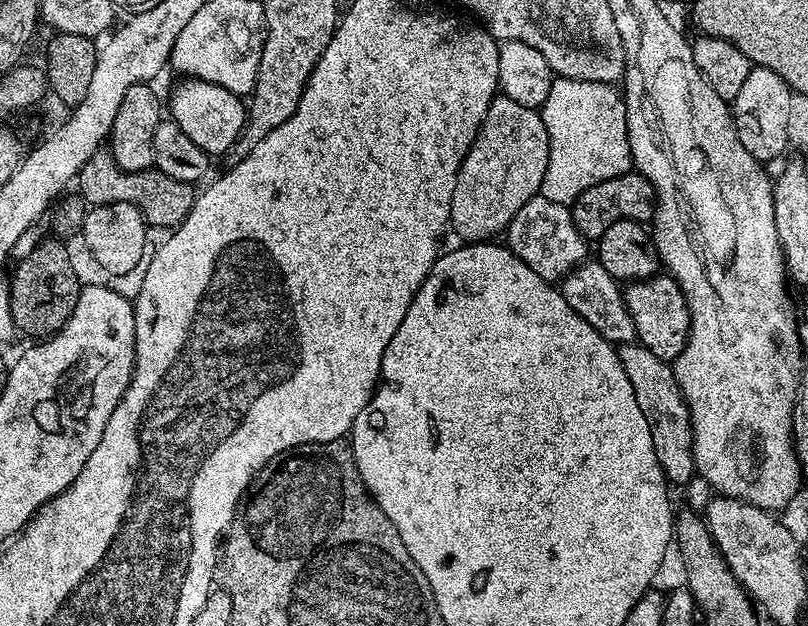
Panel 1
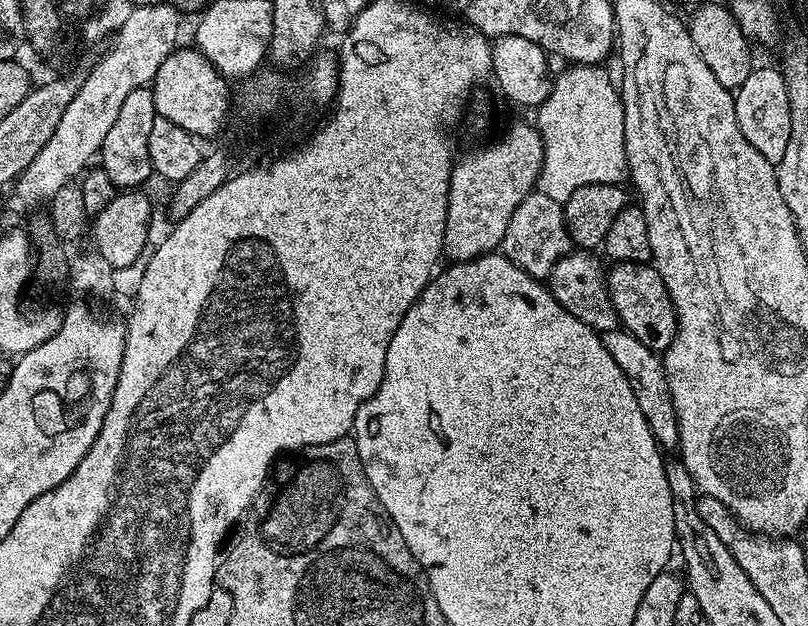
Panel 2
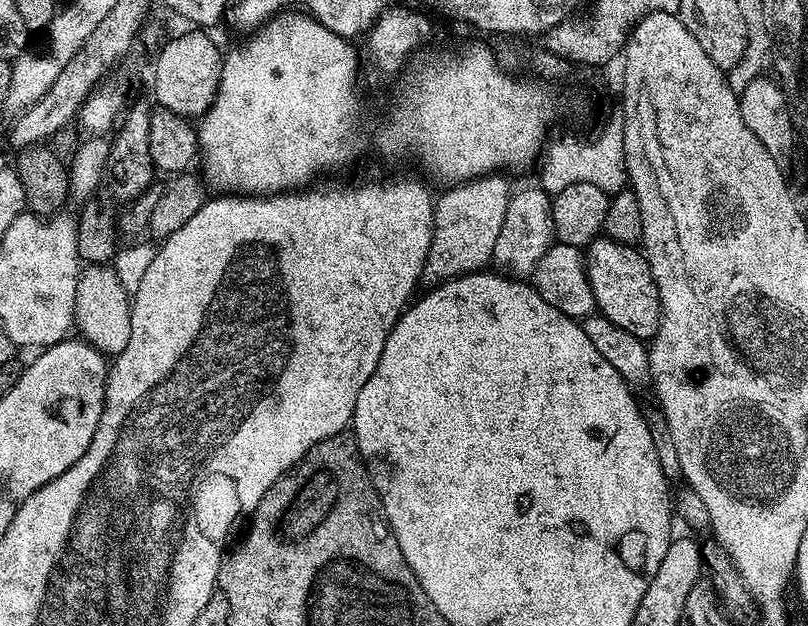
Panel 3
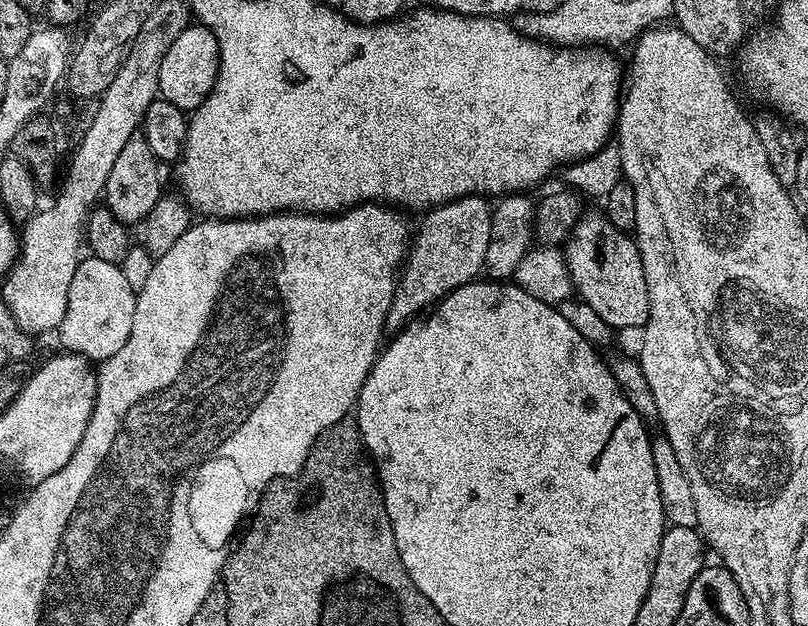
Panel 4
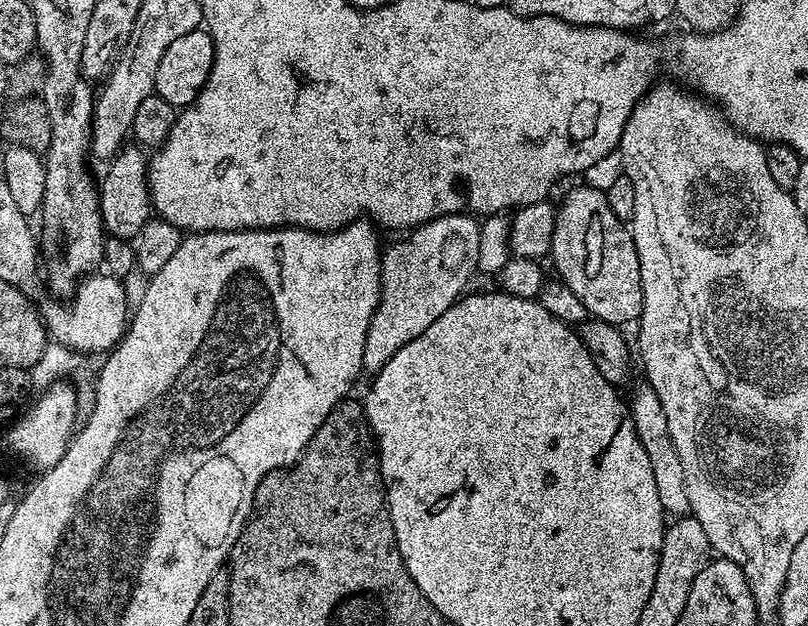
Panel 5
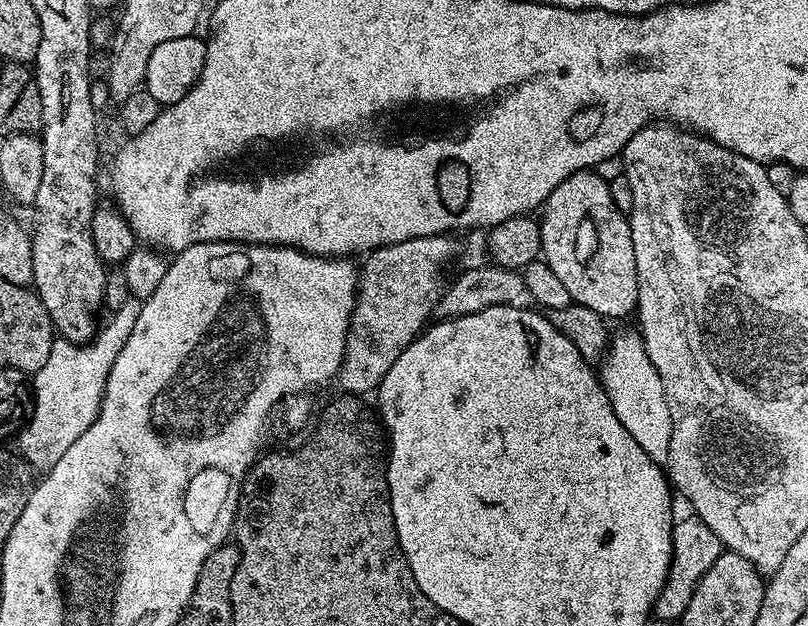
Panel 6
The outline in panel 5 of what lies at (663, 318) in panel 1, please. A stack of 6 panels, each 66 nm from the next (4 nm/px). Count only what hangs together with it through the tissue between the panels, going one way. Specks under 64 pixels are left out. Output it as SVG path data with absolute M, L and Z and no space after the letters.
M587 182L581 183L581 188L572 188L565 194L564 201L559 202L555 211L550 259L560 275L557 276L559 283L574 290L578 302L586 306L589 317L617 326L635 325L642 314L642 270L638 250L632 241L629 225L610 210L608 193L592 188Z

